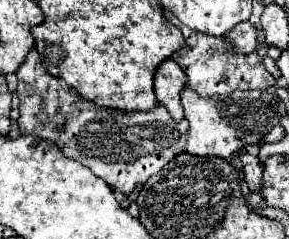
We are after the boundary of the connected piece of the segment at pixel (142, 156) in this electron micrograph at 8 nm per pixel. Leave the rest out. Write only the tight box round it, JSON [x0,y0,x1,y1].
[16,47,188,193]

